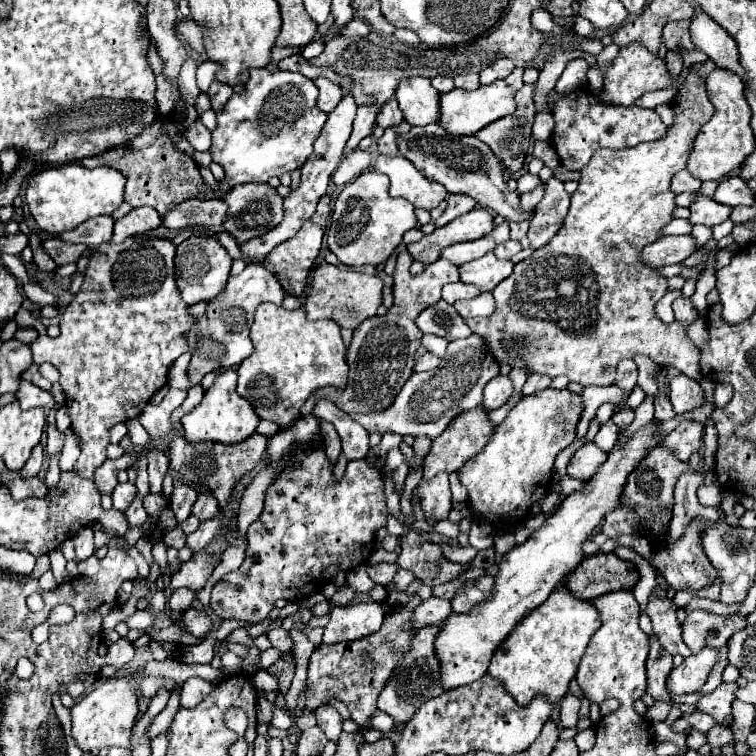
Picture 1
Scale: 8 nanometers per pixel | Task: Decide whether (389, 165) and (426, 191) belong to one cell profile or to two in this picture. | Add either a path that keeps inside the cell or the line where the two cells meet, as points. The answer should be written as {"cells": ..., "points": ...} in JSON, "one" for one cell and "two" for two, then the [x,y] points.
{"cells":"one","points":[[426,190]]}

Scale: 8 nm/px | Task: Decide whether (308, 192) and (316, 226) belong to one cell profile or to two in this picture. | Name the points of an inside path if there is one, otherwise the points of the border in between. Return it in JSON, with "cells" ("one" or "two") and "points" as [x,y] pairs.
{"cells":"two","points":[[266,260],[267,255],[275,247],[278,247],[281,243],[297,234],[297,231],[315,214],[317,203],[326,194]]}

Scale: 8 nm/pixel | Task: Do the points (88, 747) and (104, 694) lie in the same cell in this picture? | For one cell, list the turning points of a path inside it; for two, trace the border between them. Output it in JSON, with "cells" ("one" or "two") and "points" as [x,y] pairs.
{"cells":"one","points":[[97,743]]}

